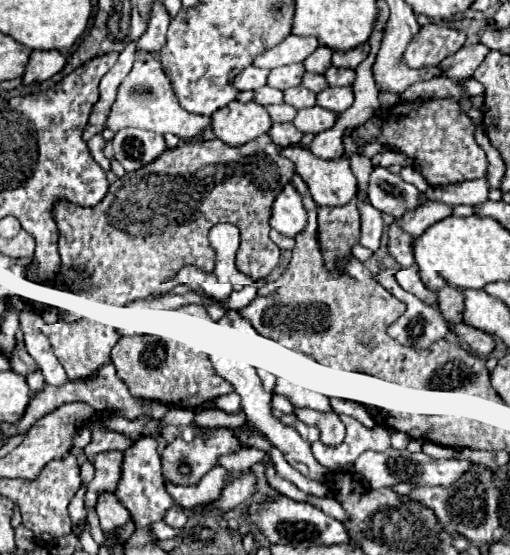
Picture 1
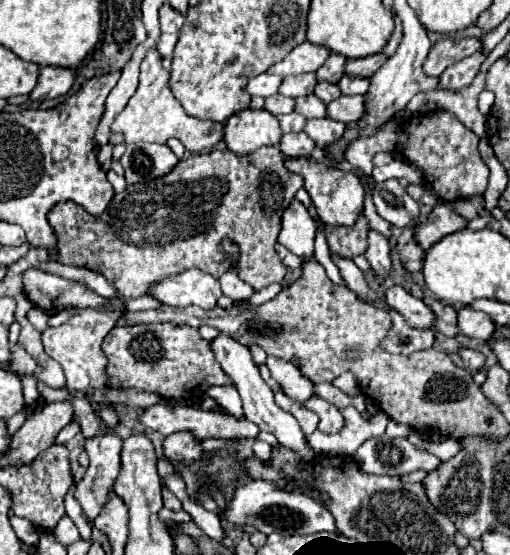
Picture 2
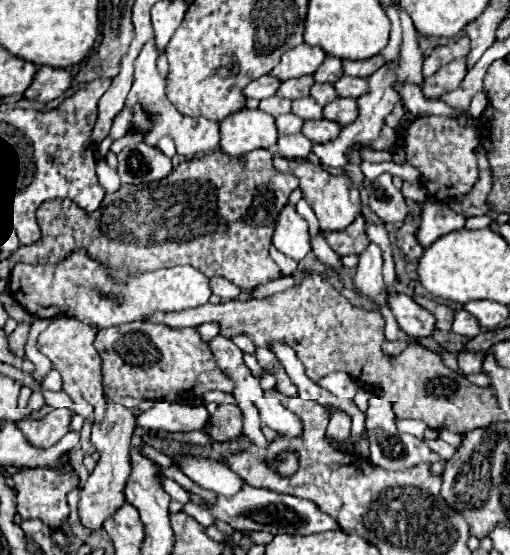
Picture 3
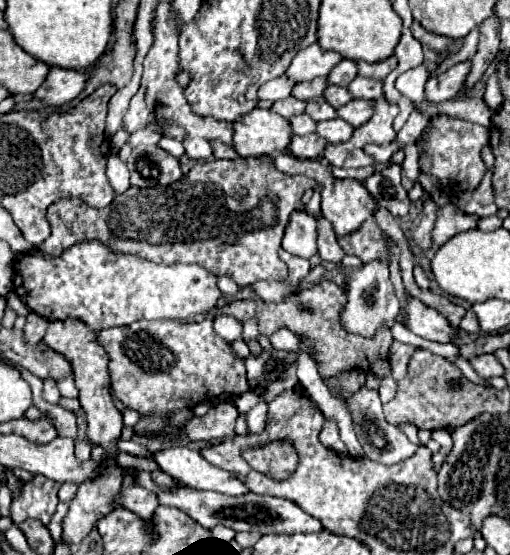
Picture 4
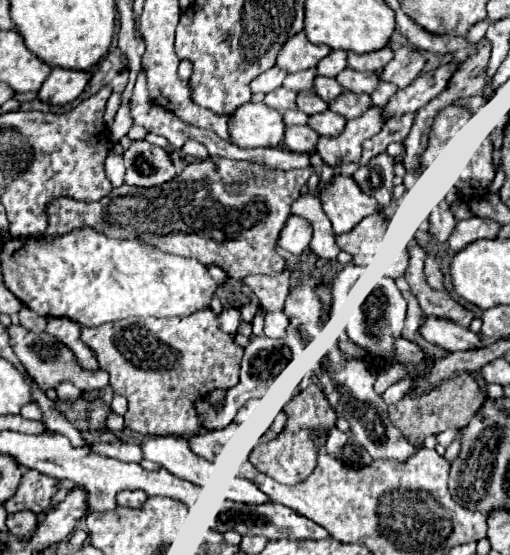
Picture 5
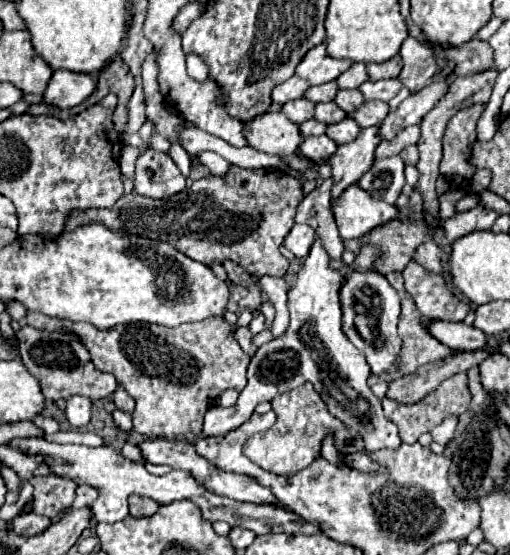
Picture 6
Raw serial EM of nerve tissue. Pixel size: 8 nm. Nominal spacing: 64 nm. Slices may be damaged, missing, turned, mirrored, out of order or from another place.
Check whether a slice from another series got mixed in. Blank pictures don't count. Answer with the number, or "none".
none

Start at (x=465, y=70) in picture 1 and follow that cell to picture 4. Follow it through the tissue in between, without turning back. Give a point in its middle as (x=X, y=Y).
(x=441, y=88)

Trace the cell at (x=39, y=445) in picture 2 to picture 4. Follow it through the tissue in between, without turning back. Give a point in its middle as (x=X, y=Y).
(x=43, y=432)

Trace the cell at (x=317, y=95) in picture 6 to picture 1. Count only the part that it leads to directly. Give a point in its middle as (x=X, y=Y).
(x=283, y=78)

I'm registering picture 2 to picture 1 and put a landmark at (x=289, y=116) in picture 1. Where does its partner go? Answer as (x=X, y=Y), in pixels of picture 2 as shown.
(x=295, y=125)

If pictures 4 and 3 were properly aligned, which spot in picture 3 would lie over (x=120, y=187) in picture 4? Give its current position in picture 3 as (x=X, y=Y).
(x=112, y=187)

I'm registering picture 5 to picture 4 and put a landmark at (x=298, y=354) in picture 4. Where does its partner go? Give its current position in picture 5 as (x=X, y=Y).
(x=292, y=350)

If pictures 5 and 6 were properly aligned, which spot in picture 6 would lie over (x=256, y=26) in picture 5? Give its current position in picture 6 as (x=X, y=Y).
(x=271, y=36)

